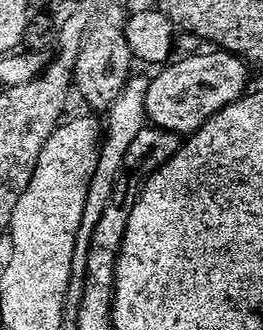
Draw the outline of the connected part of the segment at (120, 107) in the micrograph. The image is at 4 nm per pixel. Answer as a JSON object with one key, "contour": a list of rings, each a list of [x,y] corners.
{"contour":[[[131,77],[123,90],[120,92],[120,99],[115,100],[112,104],[108,116],[108,128],[103,133],[100,142],[100,157],[94,166],[94,174],[90,178],[90,186],[86,190],[86,206],[82,206],[82,222],[78,226],[78,234],[76,235],[76,245],[74,246],[74,261],[83,261],[88,243],[90,242],[90,234],[94,230],[94,222],[98,222],[98,218],[102,218],[102,210],[106,206],[106,202],[110,202],[110,194],[116,185],[116,176],[120,169],[124,166],[124,155],[126,154],[126,146],[130,146],[130,142],[134,142],[134,134],[138,134],[138,130],[145,123],[145,90],[147,85],[142,79]]]}

